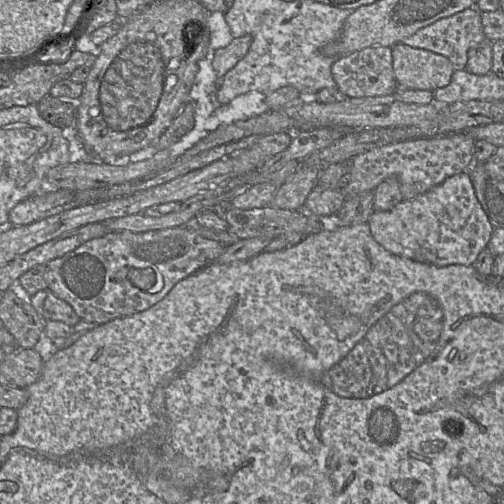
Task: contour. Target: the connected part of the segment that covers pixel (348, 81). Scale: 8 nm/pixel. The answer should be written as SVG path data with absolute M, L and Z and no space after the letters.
M371 46L338 58L331 67L337 88L349 98L393 95L397 89L392 47Z

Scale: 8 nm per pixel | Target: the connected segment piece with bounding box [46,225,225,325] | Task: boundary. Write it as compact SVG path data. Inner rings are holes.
M188 225L139 233L127 230L108 232L102 237L85 242L64 256L50 261L46 265L46 281L48 290L57 298L68 303L81 320L98 325L105 324L154 306L163 300L179 281L216 261L224 250L225 246L220 242L203 237L194 227ZM131 268L151 268L155 272L160 272L163 277L163 288L155 294L140 290L128 279L128 271Z

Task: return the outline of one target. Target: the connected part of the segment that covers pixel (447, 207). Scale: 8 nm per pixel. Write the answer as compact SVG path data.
M468 171L447 178L423 194L403 199L390 210L374 211L368 223L374 239L387 251L439 267L454 264L474 266L494 232L475 196Z

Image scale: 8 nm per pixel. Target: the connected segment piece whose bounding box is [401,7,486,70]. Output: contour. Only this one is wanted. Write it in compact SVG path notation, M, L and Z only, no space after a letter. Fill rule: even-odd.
M472 7L437 20L433 24L418 30L412 36L405 38L401 43L413 48L425 49L443 55L450 60L454 70L466 70L468 50L485 39L481 12L476 7Z

